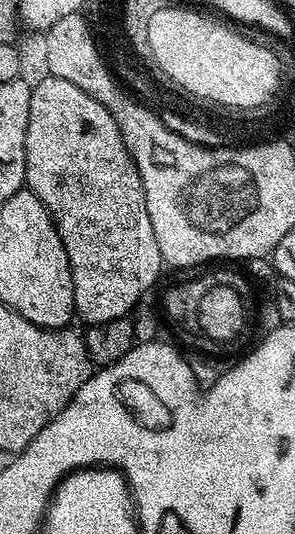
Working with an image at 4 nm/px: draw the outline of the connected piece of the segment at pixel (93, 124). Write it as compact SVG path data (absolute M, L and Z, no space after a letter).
M51 74L37 79L31 85L32 97L30 98L30 118L26 130L26 162L24 163L24 178L27 187L43 202L52 216L52 223L55 224L62 242L66 246L66 254L72 271L74 282L74 302L76 303L76 316L85 320L85 325L106 324L114 319L122 319L131 313L132 309L149 295L148 291L156 284L160 276L162 261L158 250L158 238L154 238L154 226L150 226L150 214L146 210L146 194L142 190L142 178L138 174L136 164L129 158L128 147L122 140L122 134L118 130L118 122L86 90L78 90L74 82L66 82L62 78Z

